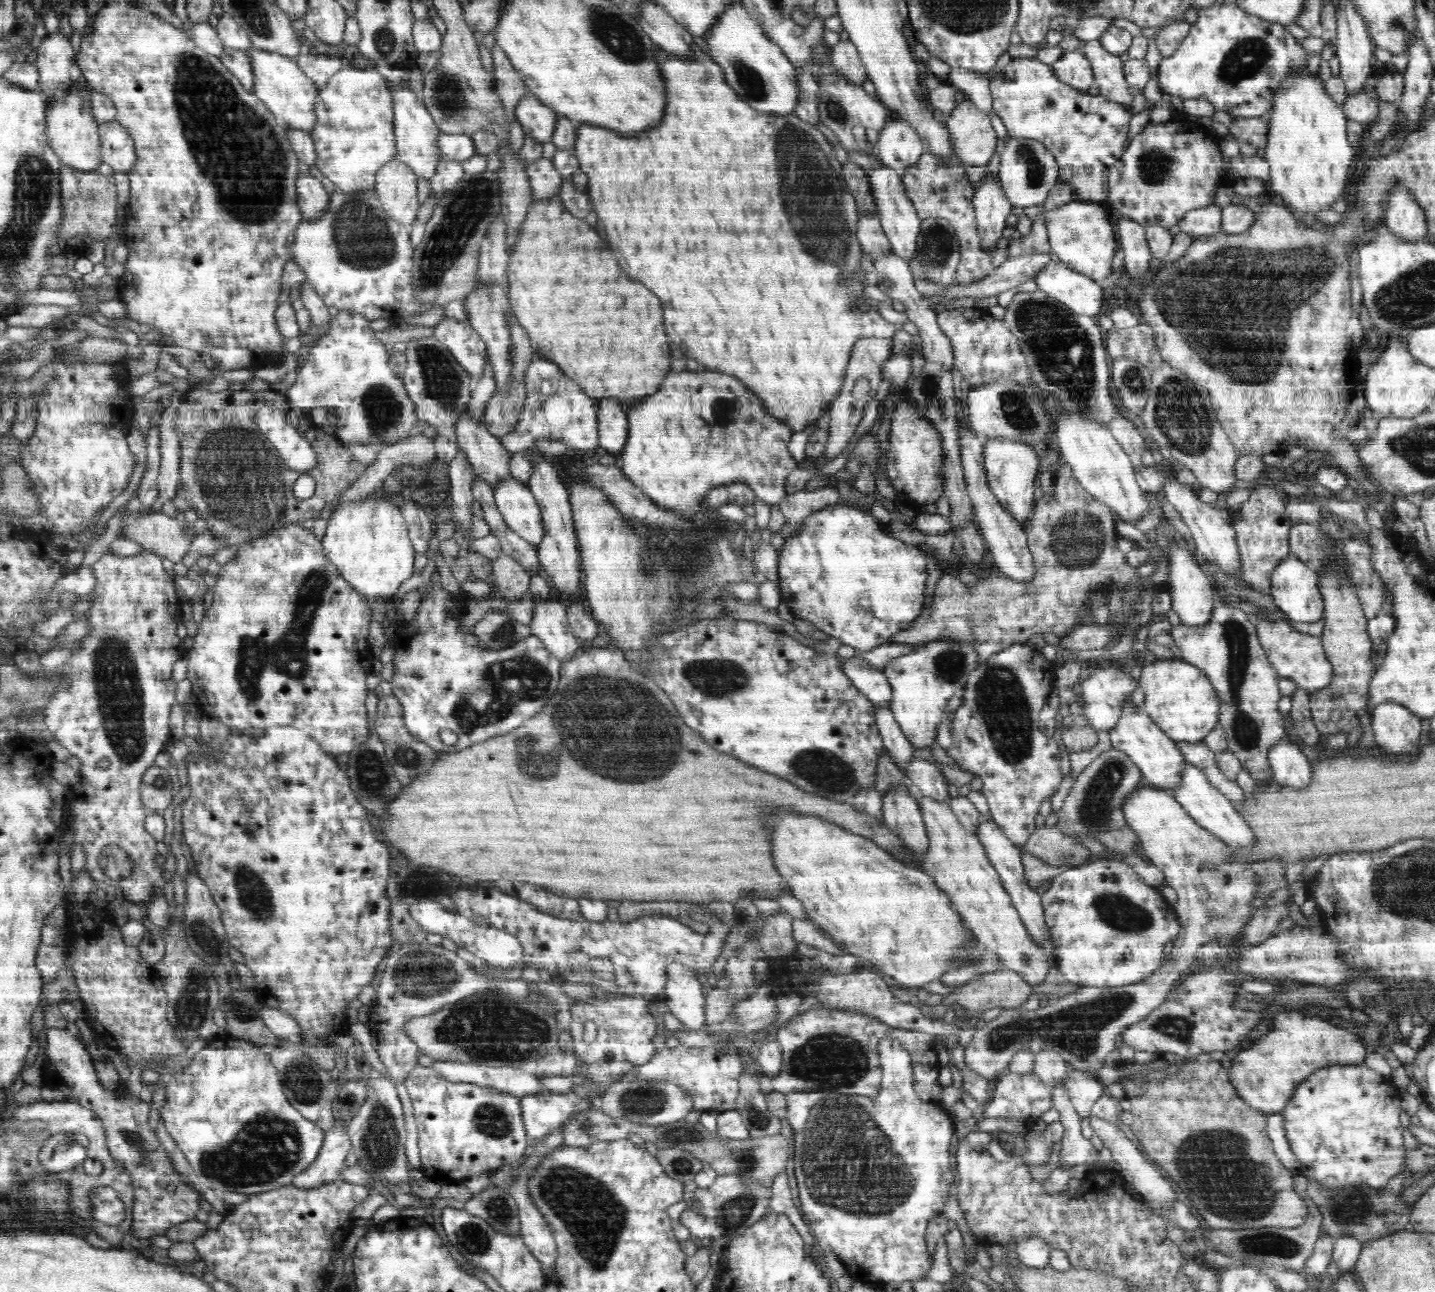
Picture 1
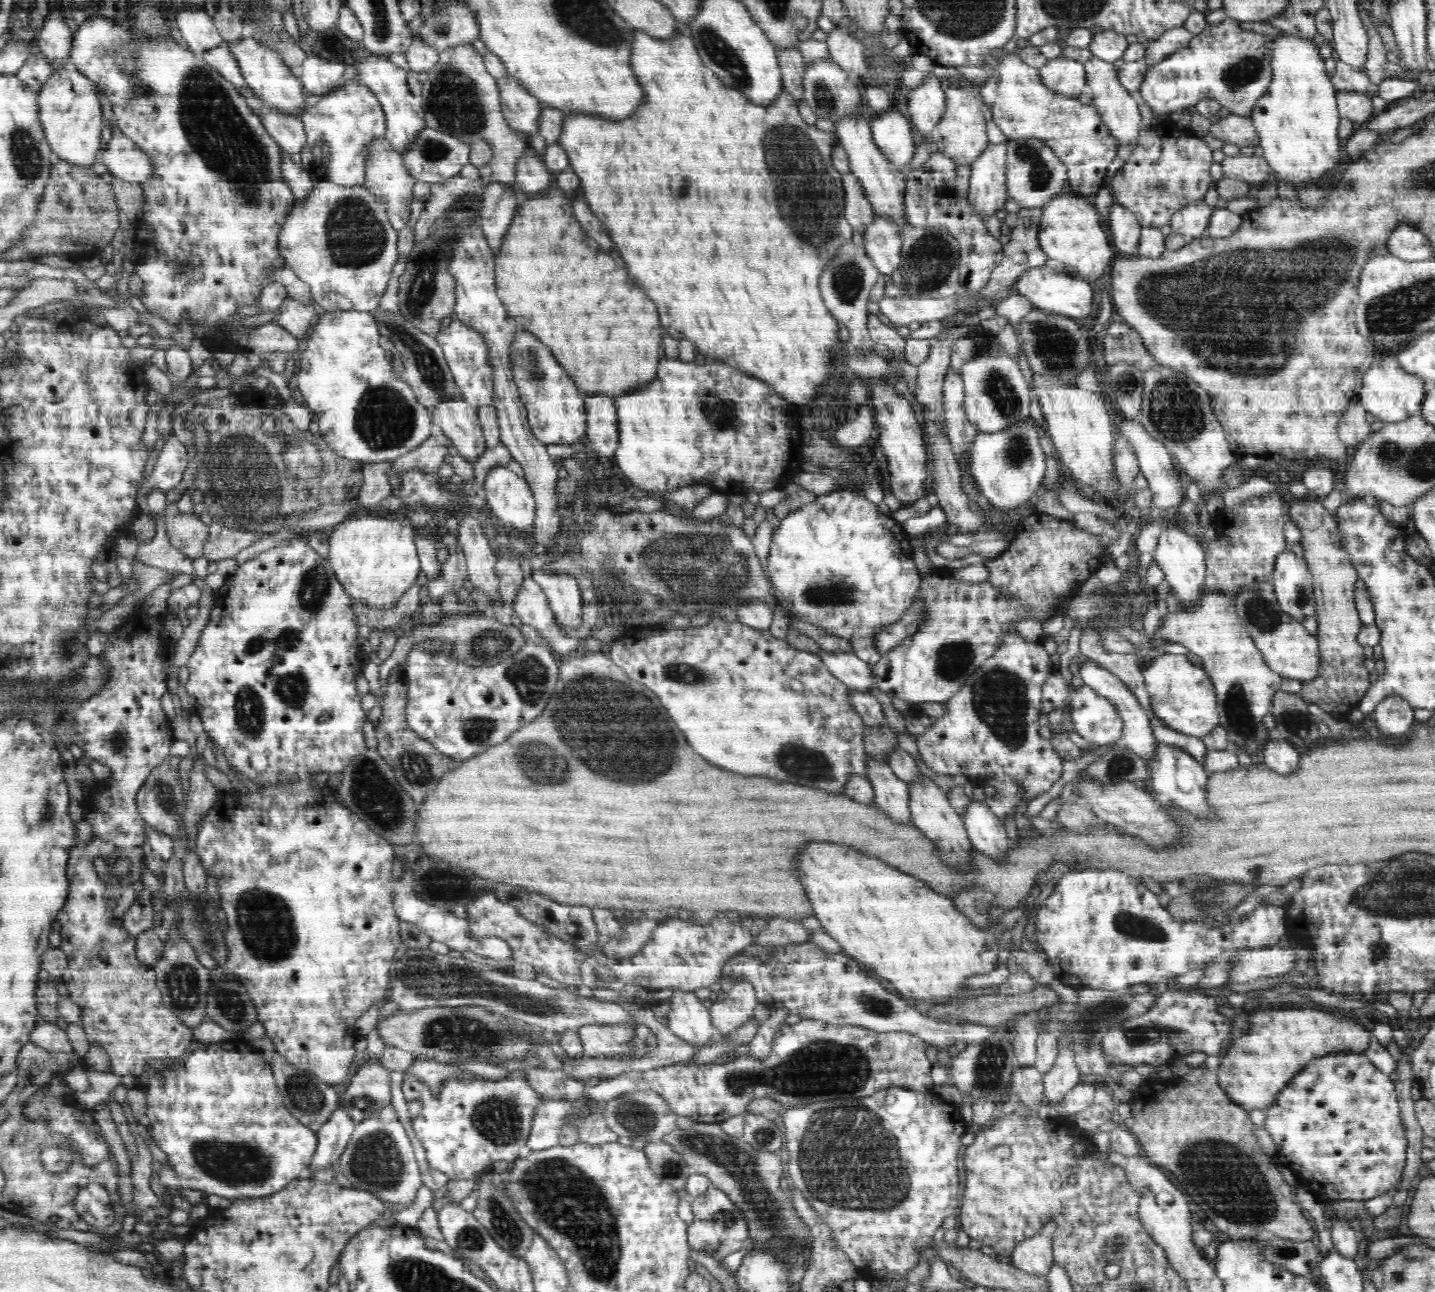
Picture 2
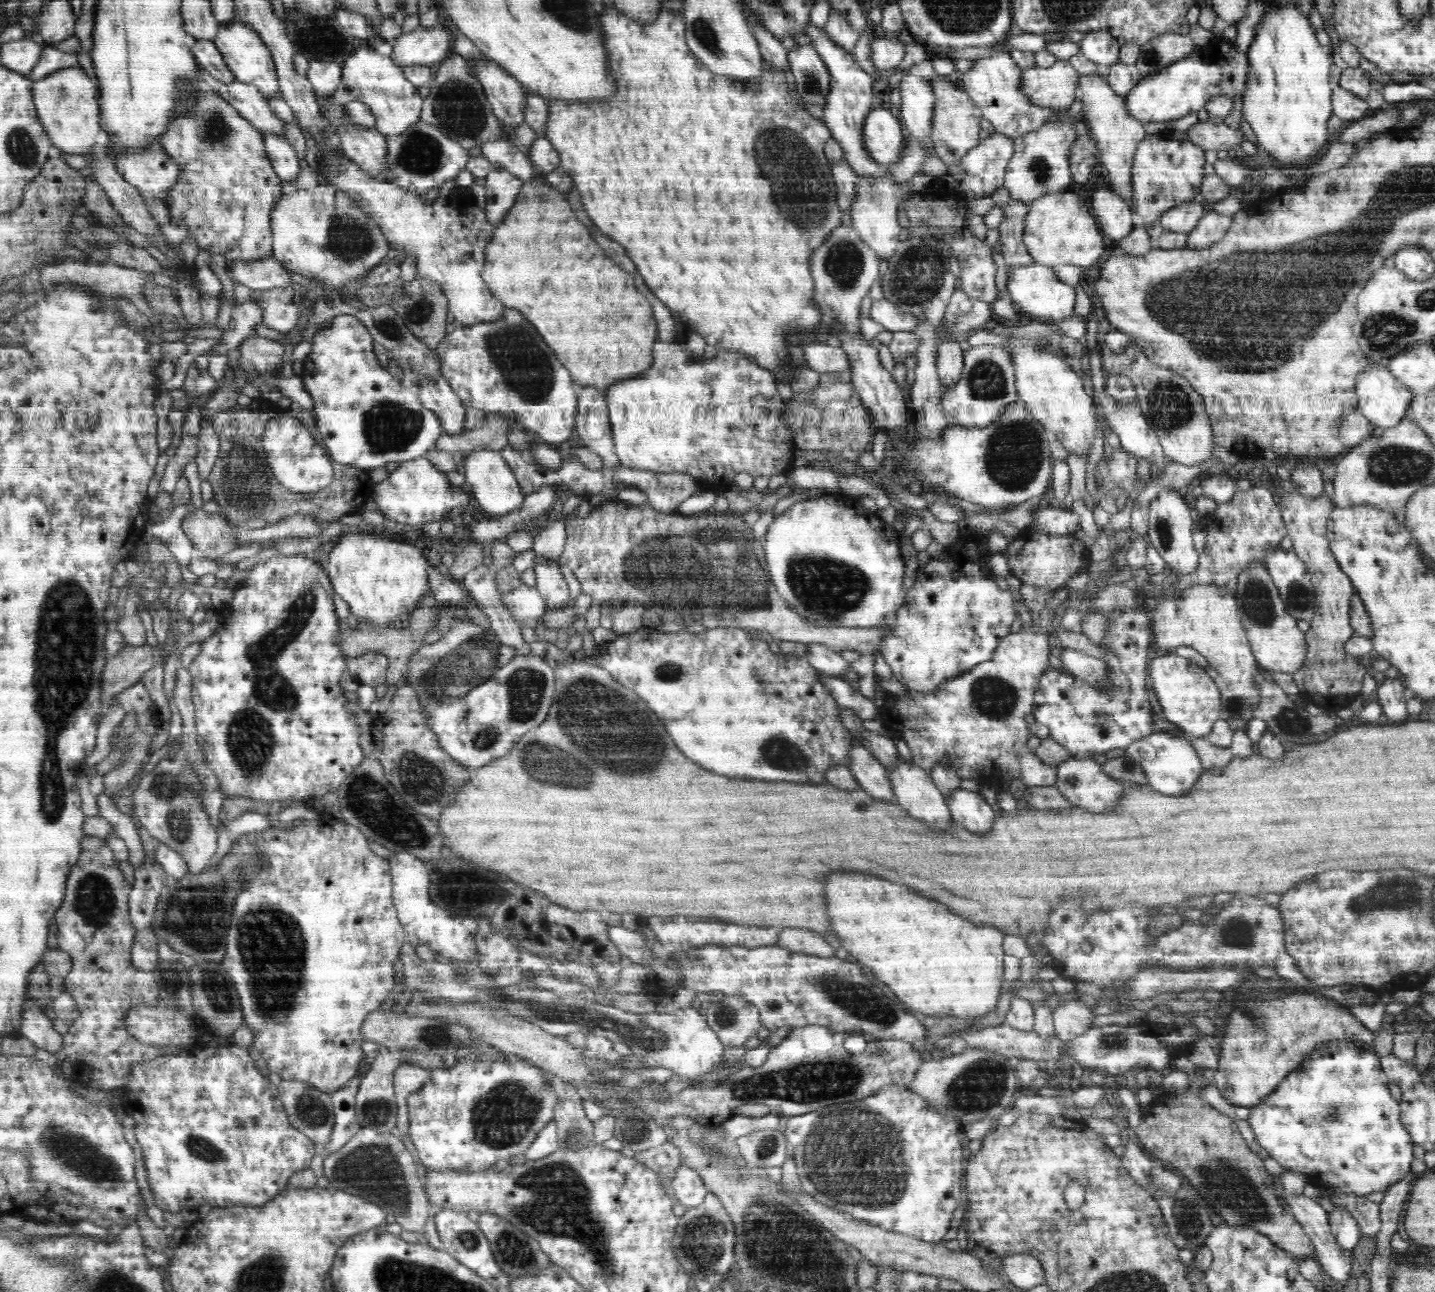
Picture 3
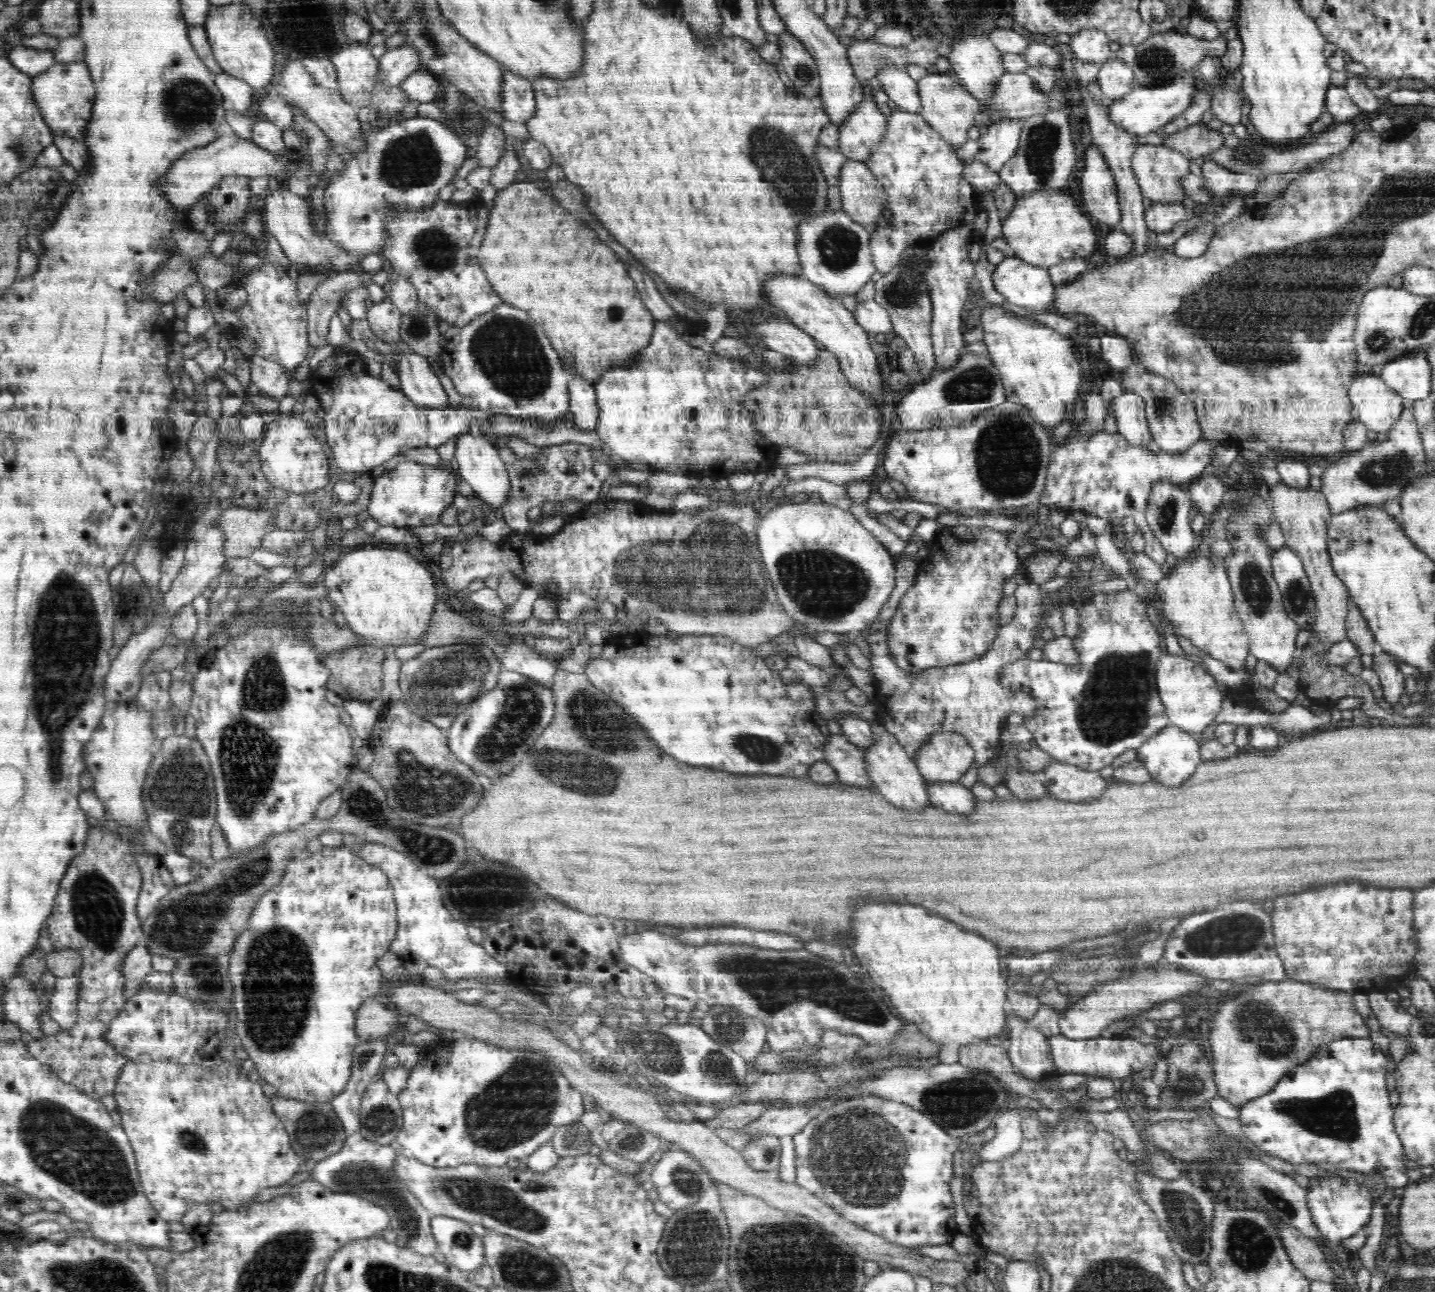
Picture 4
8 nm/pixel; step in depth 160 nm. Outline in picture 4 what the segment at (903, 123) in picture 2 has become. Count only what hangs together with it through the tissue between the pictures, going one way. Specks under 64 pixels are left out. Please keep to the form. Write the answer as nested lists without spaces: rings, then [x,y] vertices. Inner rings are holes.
[[[862,99],[839,126],[838,151],[852,161],[865,162],[872,150],[886,136],[887,117],[878,109],[879,105]]]

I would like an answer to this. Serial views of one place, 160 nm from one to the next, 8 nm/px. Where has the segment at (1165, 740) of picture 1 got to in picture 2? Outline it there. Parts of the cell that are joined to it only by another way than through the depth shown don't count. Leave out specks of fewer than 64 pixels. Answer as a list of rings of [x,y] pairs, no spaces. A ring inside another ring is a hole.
[[[1092,660],[1082,661],[1079,668],[1080,677],[1084,681],[1084,685],[1096,693],[1099,697],[1103,697],[1106,701],[1110,702],[1123,720],[1124,728],[1122,728],[1122,736],[1116,746],[1127,748],[1133,754],[1136,754],[1144,763],[1148,764],[1154,756],[1154,752],[1158,750],[1156,737],[1150,728],[1150,718],[1147,717],[1145,710],[1139,705],[1138,699],[1134,693],[1128,689],[1126,684],[1122,683],[1118,677],[1114,676],[1110,671],[1102,668]]]

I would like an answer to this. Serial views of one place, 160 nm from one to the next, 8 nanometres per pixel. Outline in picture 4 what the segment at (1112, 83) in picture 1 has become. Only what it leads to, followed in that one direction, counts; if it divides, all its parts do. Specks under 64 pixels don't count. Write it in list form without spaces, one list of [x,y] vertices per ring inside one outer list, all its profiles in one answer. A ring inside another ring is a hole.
[[[1081,87],[1083,96],[1083,104],[1086,107],[1087,121],[1092,134],[1093,145],[1096,146],[1106,158],[1106,163],[1112,172],[1115,179],[1115,184],[1118,191],[1118,199],[1120,202],[1120,223],[1117,224],[1117,229],[1125,232],[1133,242],[1128,258],[1142,256],[1148,249],[1148,234],[1145,214],[1147,209],[1147,201],[1141,193],[1137,177],[1134,175],[1131,161],[1136,153],[1138,146],[1138,136],[1132,133],[1126,133],[1125,130],[1118,128],[1109,119],[1109,103],[1097,105],[1088,94],[1086,87]]]

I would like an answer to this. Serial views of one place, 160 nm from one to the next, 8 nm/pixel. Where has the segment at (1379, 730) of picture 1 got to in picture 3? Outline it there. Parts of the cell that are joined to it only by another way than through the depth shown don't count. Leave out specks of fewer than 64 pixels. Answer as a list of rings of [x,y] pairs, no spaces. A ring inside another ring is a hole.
[[[1386,678],[1374,696],[1374,699],[1380,703],[1386,719],[1390,719],[1396,724],[1406,722],[1406,718],[1409,716],[1406,709],[1405,690],[1402,681]]]

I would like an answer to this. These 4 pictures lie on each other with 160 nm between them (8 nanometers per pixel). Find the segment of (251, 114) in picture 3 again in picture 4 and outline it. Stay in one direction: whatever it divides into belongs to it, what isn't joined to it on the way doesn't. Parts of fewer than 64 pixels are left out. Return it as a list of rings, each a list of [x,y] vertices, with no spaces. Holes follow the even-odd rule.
[[[226,72],[214,74],[215,85],[222,92],[227,105],[239,113],[255,108],[257,90],[246,81]]]

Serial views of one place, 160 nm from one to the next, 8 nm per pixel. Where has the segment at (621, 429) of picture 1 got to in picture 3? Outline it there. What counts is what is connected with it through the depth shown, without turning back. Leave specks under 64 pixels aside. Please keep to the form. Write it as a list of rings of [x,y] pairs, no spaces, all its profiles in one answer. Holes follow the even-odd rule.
[[[595,386],[578,389],[575,428],[584,444],[603,460],[603,466],[614,470],[621,464],[614,450],[608,405],[605,395]]]

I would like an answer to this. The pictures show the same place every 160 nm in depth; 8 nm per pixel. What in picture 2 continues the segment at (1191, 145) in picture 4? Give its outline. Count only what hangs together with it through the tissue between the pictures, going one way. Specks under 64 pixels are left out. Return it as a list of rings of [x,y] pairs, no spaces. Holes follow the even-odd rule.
[[[1229,114],[1215,124],[1211,124],[1210,136],[1225,144],[1241,147],[1258,147],[1260,138],[1248,116]]]

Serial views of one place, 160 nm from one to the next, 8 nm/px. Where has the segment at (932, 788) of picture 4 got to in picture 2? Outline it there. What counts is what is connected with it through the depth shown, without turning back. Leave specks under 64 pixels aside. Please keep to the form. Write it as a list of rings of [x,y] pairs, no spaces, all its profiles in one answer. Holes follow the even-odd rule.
[[[972,801],[961,817],[974,850],[994,860],[1002,860],[1007,855],[1011,841],[1006,835],[1006,827],[987,802]]]

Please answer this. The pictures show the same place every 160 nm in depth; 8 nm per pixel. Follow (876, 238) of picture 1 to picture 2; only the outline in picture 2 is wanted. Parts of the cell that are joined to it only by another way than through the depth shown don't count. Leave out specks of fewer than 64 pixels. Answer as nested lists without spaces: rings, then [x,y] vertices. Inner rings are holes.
[[[852,174],[842,175],[844,198],[844,217],[858,232],[865,231],[865,228],[874,222],[875,213],[871,203],[865,196],[864,189],[859,179]]]

